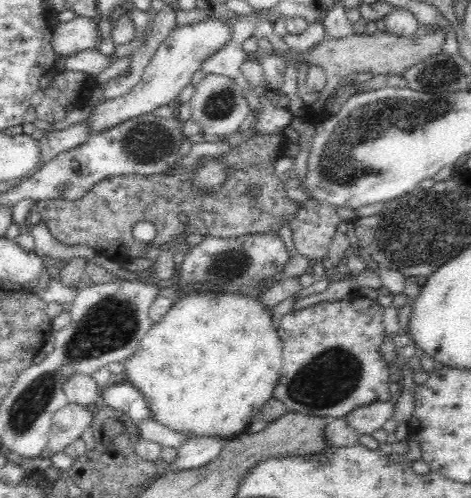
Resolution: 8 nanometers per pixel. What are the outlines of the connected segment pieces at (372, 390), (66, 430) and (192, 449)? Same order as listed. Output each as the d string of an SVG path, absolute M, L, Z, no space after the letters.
M350 293L342 300L318 302L282 316L276 327L283 343L283 366L272 398L280 400L287 411L324 418L346 417L360 406L390 400L390 376L394 368L380 351L385 339L384 309L378 301Z
M68 404L66 408L56 412L49 429L47 446L52 452L64 450L89 428L95 409L85 408L78 404Z
M192 436L180 448L173 469L192 469L214 460L224 448L226 440L213 436Z

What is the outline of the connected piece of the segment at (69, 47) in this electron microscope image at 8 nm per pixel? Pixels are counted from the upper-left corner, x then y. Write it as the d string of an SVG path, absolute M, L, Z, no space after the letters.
M76 16L70 22L60 23L52 29L55 53L59 56L70 56L83 50L98 50L104 40L98 24L84 16Z

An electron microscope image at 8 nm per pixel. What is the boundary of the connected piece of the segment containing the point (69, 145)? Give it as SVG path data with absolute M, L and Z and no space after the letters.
M89 116L86 120L80 120L64 130L46 132L42 138L37 140L40 153L42 153L41 164L43 165L44 162L50 161L66 150L77 148L88 140L90 134L92 132L89 132Z

